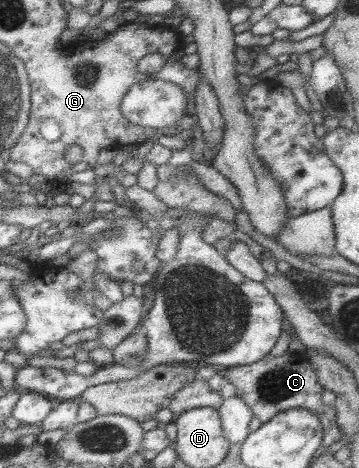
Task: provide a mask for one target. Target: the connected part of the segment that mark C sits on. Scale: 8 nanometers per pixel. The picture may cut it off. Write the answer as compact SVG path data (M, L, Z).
M289 350L279 356L269 353L255 363L228 368L225 377L235 385L236 395L245 401L262 424L267 423L279 411L305 408L315 412L324 427L321 446L328 448L341 440L336 409L323 403L322 395L325 389L319 383L319 376L305 353Z

